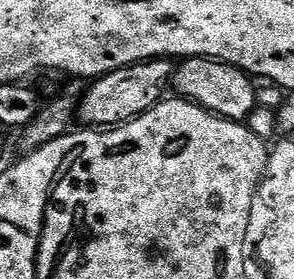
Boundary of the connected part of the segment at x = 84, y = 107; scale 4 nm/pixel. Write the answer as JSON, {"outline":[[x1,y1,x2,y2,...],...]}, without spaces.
{"outline":[[158,58,155,60,140,60,137,64,128,64,105,76,98,76,85,92,85,97,80,97,77,114,82,125,92,126,97,130,126,124,136,116,143,115,155,105,166,99,173,82,175,64,172,59]]}

